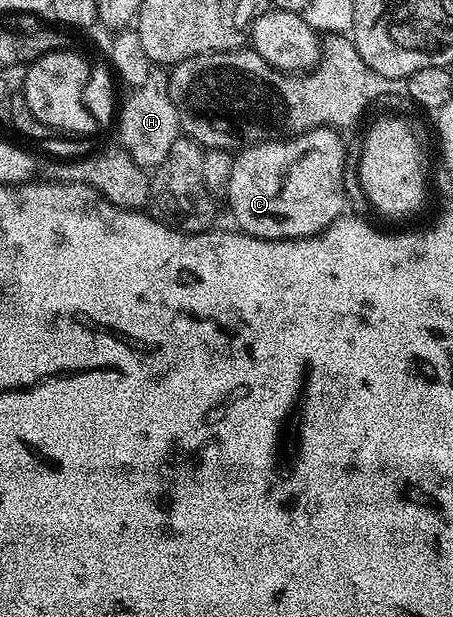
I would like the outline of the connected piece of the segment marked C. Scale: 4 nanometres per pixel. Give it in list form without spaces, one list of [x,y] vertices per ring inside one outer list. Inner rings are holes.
[[[319,126],[313,130],[307,130],[305,134],[293,134],[291,138],[277,138],[271,142],[258,142],[250,146],[243,147],[235,155],[233,160],[233,172],[230,175],[226,199],[228,206],[232,209],[232,218],[237,222],[235,225],[241,231],[255,238],[265,238],[271,242],[281,242],[283,238],[309,238],[315,234],[320,234],[330,224],[334,224],[336,218],[345,213],[344,210],[344,186],[340,181],[344,178],[344,142],[339,138],[337,131],[330,126]]]

